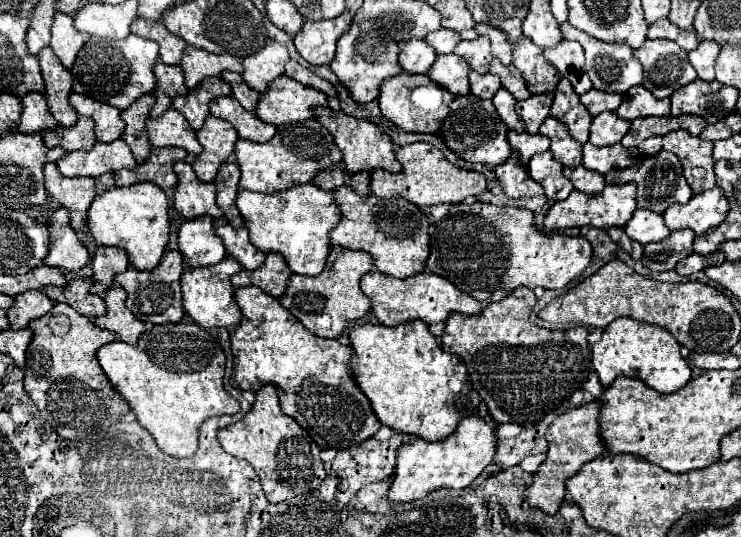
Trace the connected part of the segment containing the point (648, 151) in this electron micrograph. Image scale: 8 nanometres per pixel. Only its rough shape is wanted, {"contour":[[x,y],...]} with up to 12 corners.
{"contour":[[650,137],[638,145],[642,155],[662,149],[662,137]]}

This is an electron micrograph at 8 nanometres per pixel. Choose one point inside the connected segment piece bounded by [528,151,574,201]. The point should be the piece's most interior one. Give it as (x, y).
(543, 168)

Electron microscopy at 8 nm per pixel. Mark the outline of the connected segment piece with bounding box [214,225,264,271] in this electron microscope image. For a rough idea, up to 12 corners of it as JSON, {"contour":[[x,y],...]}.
{"contour":[[230,225],[214,229],[226,253],[244,269],[258,269],[264,253],[248,231]]}

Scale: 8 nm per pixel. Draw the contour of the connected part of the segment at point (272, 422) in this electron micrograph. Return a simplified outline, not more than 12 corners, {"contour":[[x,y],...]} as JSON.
{"contour":[[272,385],[218,429],[270,503],[324,479],[320,447]]}

